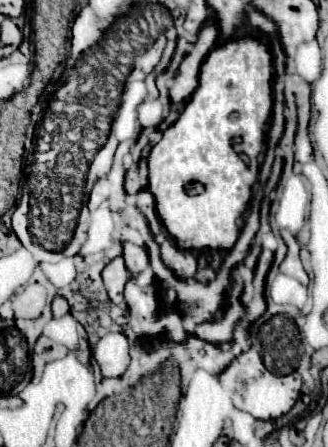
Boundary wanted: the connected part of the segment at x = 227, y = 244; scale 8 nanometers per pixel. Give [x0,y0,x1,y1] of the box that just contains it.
[148,35,272,253]

